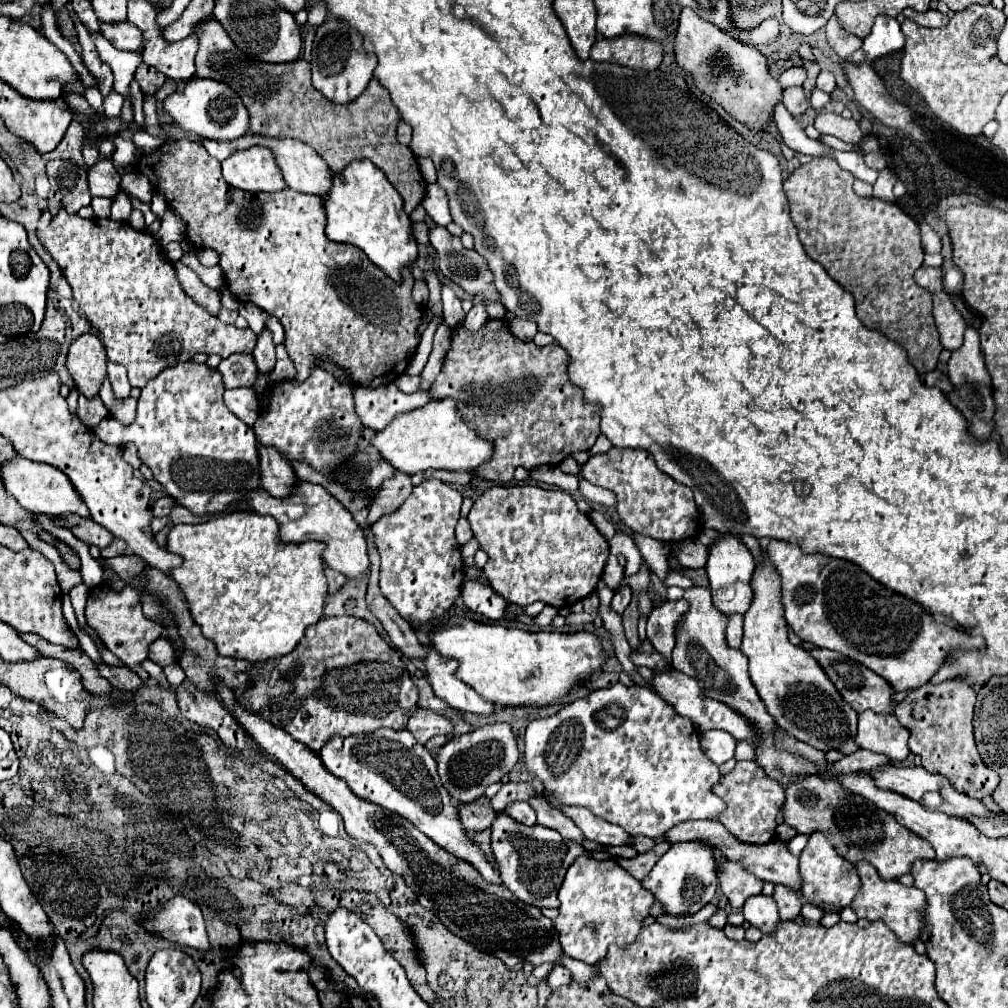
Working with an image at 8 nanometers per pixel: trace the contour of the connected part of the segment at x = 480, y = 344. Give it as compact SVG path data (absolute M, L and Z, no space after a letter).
M486 321L474 335L468 335L462 327L454 329L452 347L434 387L430 389L434 399L452 397L458 403L464 421L480 437L494 441L496 451L492 459L478 467L476 475L496 483L512 481L514 469L520 465L526 469L560 465L572 453L590 449L600 435L600 411L594 405L584 405L582 391L568 379L568 353L560 345L538 347L534 343L514 339L506 321Z

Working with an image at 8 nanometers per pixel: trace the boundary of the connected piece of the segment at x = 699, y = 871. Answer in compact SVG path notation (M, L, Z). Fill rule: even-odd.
M696 841L674 843L660 857L660 861L654 865L650 875L642 881L642 885L654 893L656 901L664 905L668 915L692 915L700 911L704 905L712 901L718 887L714 847L708 847L708 843L696 843Z

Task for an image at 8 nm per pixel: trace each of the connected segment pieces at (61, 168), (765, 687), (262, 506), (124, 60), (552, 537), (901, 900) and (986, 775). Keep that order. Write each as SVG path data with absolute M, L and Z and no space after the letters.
M54 159L54 161L48 161L46 175L52 185L48 195L48 205L66 209L72 213L90 205L92 197L88 193L84 165L76 165L68 159Z
M762 549L762 559L756 563L752 591L752 603L744 613L744 639L740 651L748 657L750 679L764 701L766 711L774 717L778 727L786 729L798 741L810 743L820 751L838 749L844 755L854 753L858 749L854 743L858 713L844 703L842 695L810 653L790 643L780 603L780 577L772 567L766 549Z
M298 481L298 487L288 499L274 499L266 491L254 491L250 493L250 507L260 515L274 517L280 523L280 539L286 543L322 541L326 545L324 563L342 573L346 579L364 577L368 573L370 559L364 529L352 519L352 513L322 485Z
M88 29L88 33L90 33L90 37L92 37L94 45L96 45L96 51L98 51L100 59L112 67L114 91L118 91L120 95L126 97L126 105L124 105L120 117L122 117L122 121L130 123L132 121L132 109L130 109L130 99L128 99L128 85L130 85L130 81L134 77L136 67L142 63L142 53L144 51L142 49L140 49L140 53L138 51L136 53L132 53L132 51L130 53L128 51L118 51L100 33L96 33L92 29Z
M536 485L490 487L474 501L468 521L480 549L488 555L484 575L490 579L492 589L514 605L530 605L534 601L544 601L558 609L574 605L596 589L610 553L608 541L596 531L588 515L578 511L576 501L562 489L542 489Z
M858 863L856 869L862 879L862 887L850 905L854 909L854 913L858 917L866 917L870 921L878 919L878 921L886 923L900 937L902 943L908 943L914 947L916 941L920 941L920 935L924 933L924 893L916 887L904 887L898 881L880 879L878 871L870 863Z
M944 681L940 685L924 685L914 689L896 707L896 719L910 731L910 751L922 757L922 767L940 773L970 797L984 799L994 793L998 775L986 767L978 755L972 735L972 711L976 691L966 681Z

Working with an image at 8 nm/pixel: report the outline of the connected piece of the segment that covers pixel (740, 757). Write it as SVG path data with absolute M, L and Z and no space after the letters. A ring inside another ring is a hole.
M738 743L736 747L736 761L754 761L756 759L756 751L752 751L754 747L748 747L748 743Z

